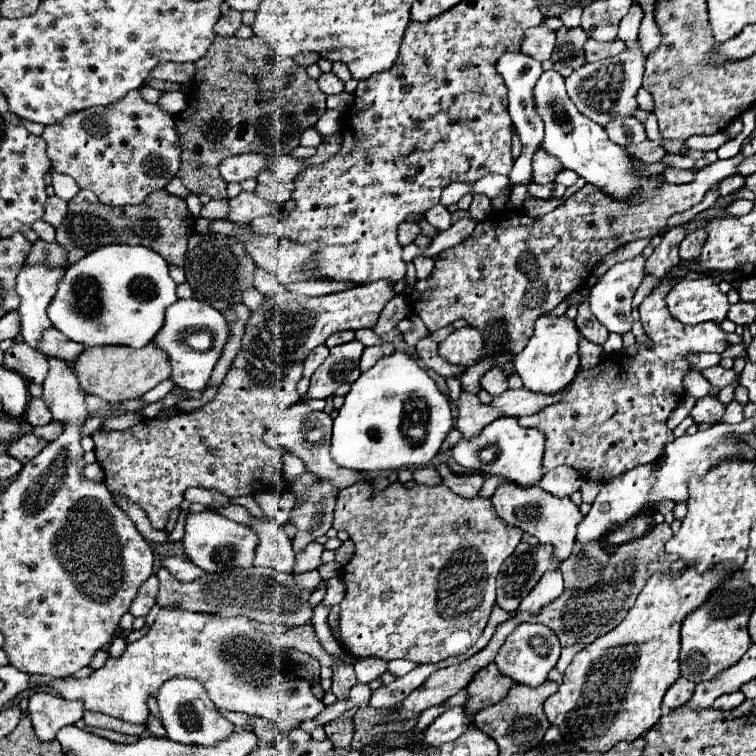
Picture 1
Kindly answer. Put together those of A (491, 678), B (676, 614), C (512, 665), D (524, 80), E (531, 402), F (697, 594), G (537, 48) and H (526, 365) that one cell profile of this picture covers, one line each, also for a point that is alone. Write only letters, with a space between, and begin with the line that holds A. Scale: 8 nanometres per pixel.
A
B F
C
D
E
G
H

